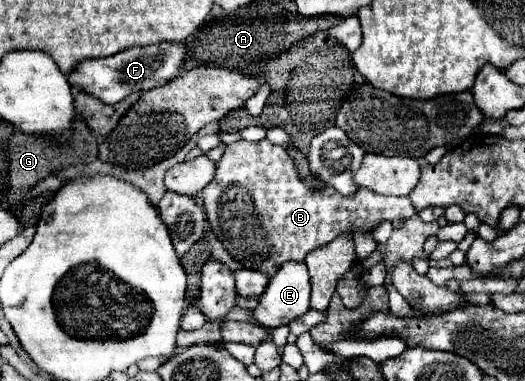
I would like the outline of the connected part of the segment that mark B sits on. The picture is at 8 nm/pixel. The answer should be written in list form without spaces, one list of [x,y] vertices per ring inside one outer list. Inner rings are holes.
[[[268,139],[228,145],[216,163],[214,179],[202,189],[202,203],[212,231],[232,257],[270,277],[282,263],[302,261],[308,251],[330,243],[352,227],[370,231],[384,219],[408,219],[416,213],[408,197],[386,197],[358,189],[352,199],[346,199],[334,189],[314,191],[300,181],[288,151]]]

